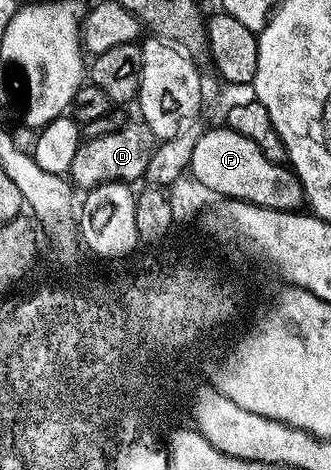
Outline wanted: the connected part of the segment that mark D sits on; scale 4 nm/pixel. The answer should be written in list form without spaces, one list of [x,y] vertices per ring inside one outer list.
[[[129,120],[123,127],[111,131],[110,134],[83,140],[74,153],[74,160],[69,164],[69,178],[77,188],[82,187],[84,191],[91,190],[102,183],[134,183],[134,180],[143,178],[157,142],[156,135],[143,120]]]

